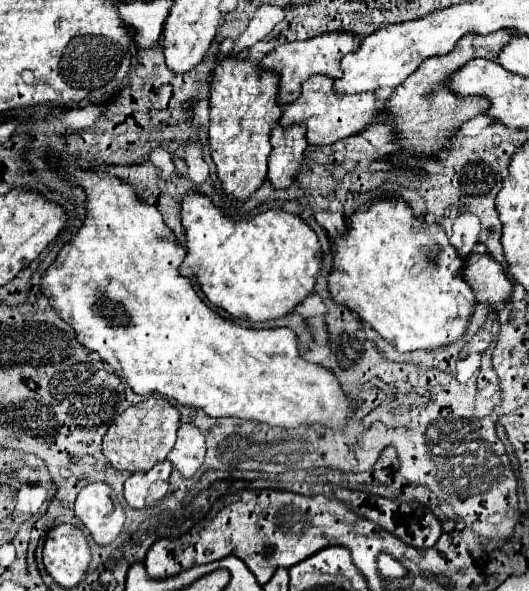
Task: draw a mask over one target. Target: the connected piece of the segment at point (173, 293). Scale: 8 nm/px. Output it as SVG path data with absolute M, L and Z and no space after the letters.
M65 164L63 172L69 176L73 186L81 186L87 194L87 216L83 226L77 230L77 234L61 248L57 260L45 270L45 274L39 280L39 288L41 292L49 298L49 304L53 306L53 310L75 330L77 340L97 352L101 356L103 362L113 366L113 372L125 380L135 394L161 394L173 402L179 402L183 406L195 406L195 408L203 408L209 416L213 418L225 418L225 416L235 416L235 418L243 418L243 420L257 420L269 426L281 426L281 428L295 428L301 424L325 424L329 428L339 428L341 424L347 422L349 414L353 412L353 404L349 402L349 398L345 396L345 392L341 390L337 378L333 376L333 372L329 372L327 368L319 366L319 364L309 364L299 356L299 348L297 348L297 336L289 330L289 328L243 328L239 324L233 324L231 320L215 314L193 290L191 280L183 278L179 274L179 264L185 258L185 248L177 242L175 234L167 228L167 224L163 222L161 214L157 212L157 208L153 208L151 204L145 204L137 198L135 190L123 182L117 176L105 174L105 172L93 172L93 170L81 170L77 164Z

